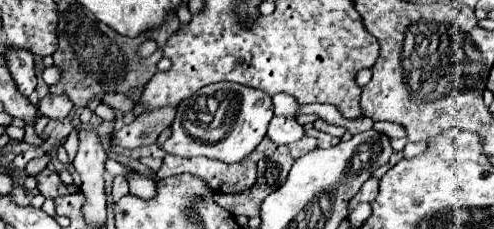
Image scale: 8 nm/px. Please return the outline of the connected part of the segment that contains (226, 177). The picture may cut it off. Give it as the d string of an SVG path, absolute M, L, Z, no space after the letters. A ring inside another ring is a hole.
M266 137L256 151L252 151L246 159L242 159L240 163L234 163L234 165L228 165L228 163L222 163L222 161L216 161L216 159L208 159L208 157L196 157L196 159L182 159L182 157L172 157L172 155L166 155L164 159L164 165L162 169L158 171L158 177L160 179L166 179L166 177L174 177L174 175L180 175L180 173L190 173L190 175L196 175L200 177L210 189L218 191L218 193L240 193L248 187L252 187L252 183L256 181L256 163L264 157L270 157L274 153L274 143Z

